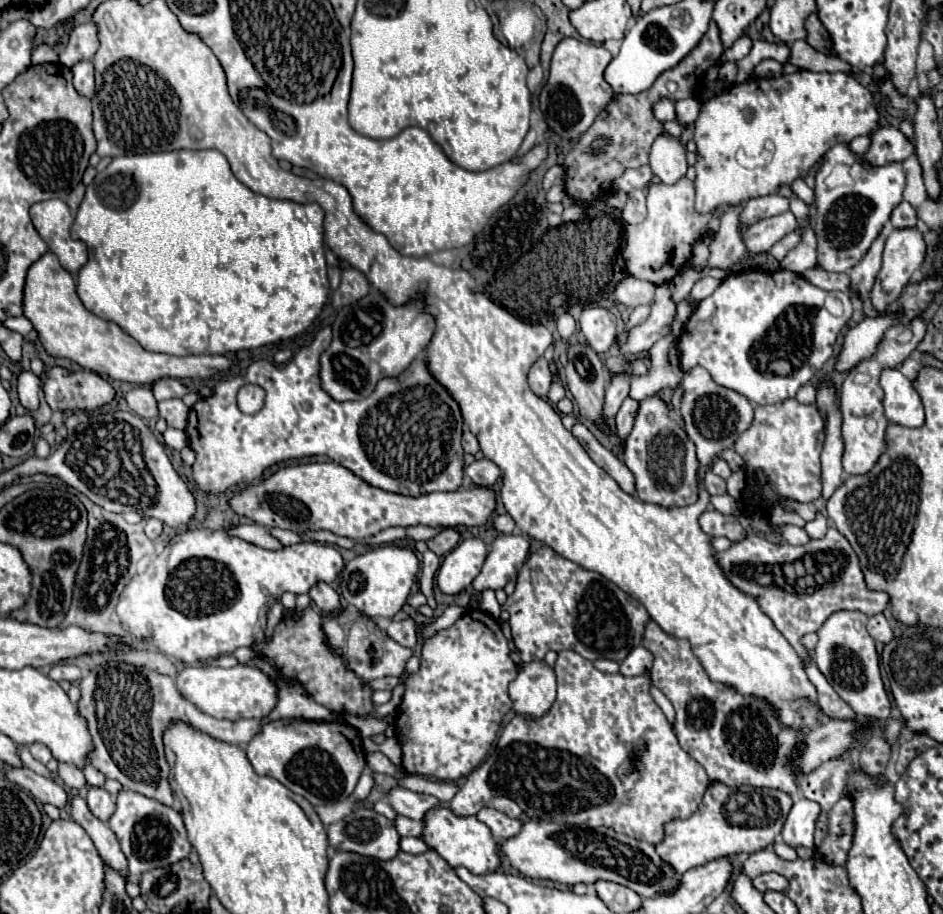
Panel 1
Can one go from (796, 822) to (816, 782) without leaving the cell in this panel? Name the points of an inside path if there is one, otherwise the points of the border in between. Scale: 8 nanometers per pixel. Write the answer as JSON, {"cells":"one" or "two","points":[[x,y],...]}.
{"cells":"two","points":[[799,796],[815,801],[822,808],[818,823],[815,825],[814,850]]}

